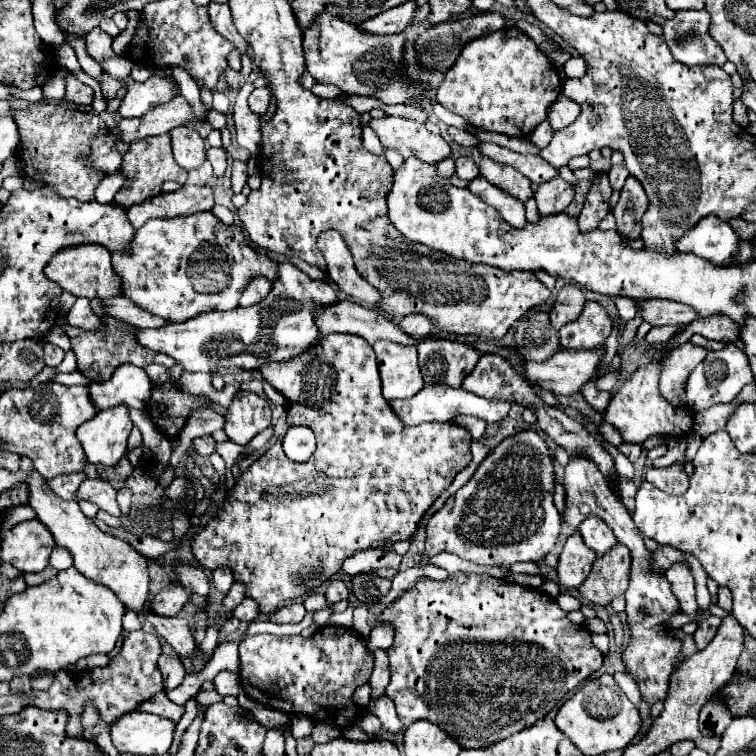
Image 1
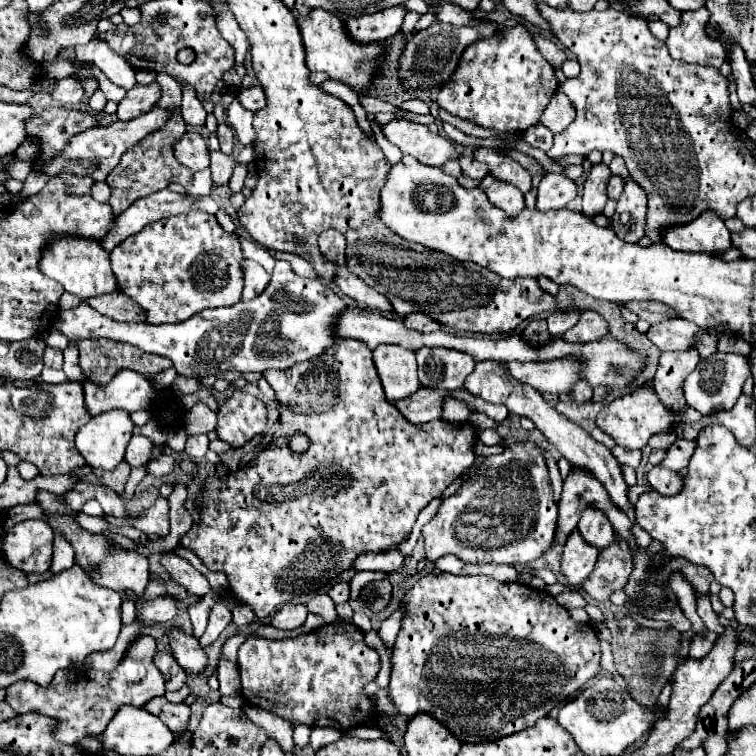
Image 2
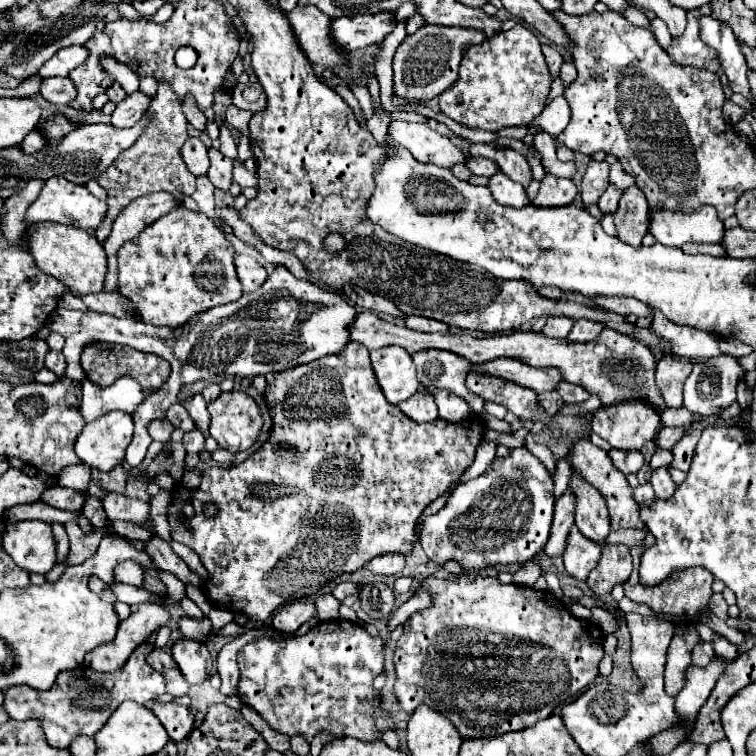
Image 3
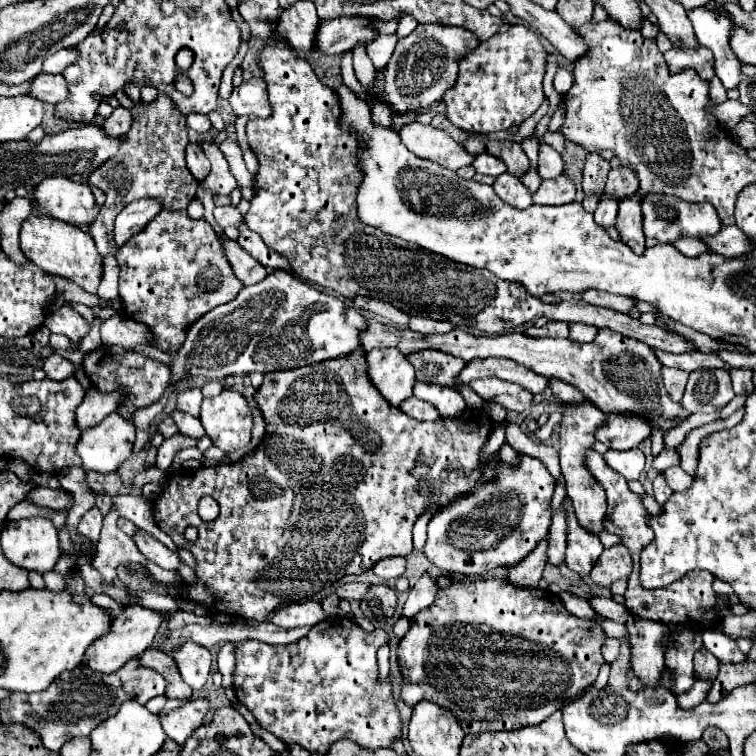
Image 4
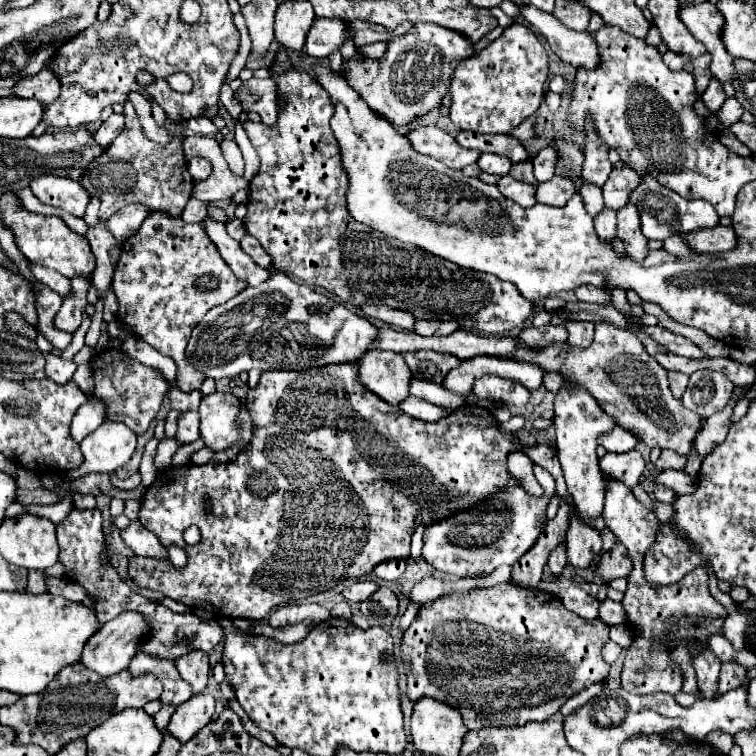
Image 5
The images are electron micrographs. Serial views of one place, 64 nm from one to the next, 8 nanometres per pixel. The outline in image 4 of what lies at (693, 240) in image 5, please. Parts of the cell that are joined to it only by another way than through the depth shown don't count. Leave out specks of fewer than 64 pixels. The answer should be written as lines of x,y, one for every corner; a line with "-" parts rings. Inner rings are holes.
722,226
716,236
704,238
704,242
712,252
728,258
740,258
752,252
752,240
748,240
748,236
744,236
744,232
740,232
736,226

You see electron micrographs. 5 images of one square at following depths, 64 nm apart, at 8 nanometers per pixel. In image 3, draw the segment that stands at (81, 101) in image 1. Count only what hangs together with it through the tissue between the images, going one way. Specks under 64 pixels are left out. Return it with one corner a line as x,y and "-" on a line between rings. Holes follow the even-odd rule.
62,76
46,78
42,80
40,94
44,100
52,104
70,104
72,98
76,98
76,86
72,84
70,78
62,78

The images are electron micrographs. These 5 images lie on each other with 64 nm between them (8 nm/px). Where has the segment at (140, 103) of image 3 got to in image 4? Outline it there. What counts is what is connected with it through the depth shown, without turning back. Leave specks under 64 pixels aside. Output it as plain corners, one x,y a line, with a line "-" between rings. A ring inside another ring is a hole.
116,106
112,116
106,118
104,122
104,130
106,134
110,136
120,136
120,134
126,134
128,128
132,128
132,112
130,108
124,108
124,106

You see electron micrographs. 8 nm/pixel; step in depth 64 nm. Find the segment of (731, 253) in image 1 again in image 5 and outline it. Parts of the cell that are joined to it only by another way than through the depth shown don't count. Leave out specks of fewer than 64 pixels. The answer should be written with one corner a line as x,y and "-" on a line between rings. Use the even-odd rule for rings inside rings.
642,178
640,186
630,194
630,202
638,206
640,220
642,220
642,234
648,240
666,240
674,234
694,232
700,228
714,228
718,226
718,214
706,200
684,200
680,194
660,186
654,178

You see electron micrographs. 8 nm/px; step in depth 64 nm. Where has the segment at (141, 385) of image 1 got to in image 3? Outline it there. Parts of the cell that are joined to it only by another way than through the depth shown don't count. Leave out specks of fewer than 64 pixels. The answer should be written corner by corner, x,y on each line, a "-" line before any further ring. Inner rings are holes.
122,376
112,386
106,388
92,384
90,380
84,380
82,388
84,396
80,412
86,422
92,422
112,410
122,410
132,414
146,398
138,380
132,380
132,376

